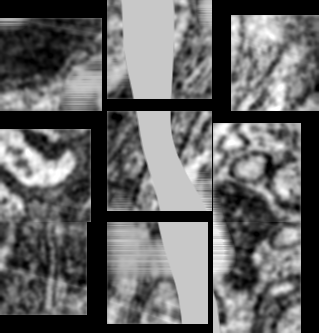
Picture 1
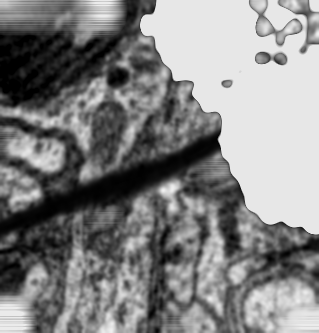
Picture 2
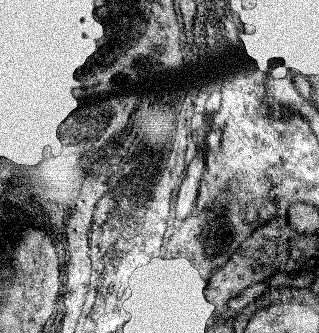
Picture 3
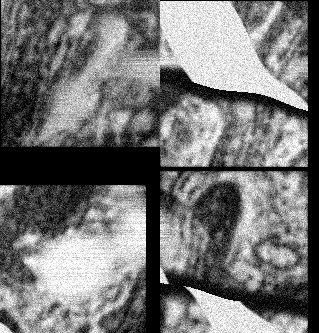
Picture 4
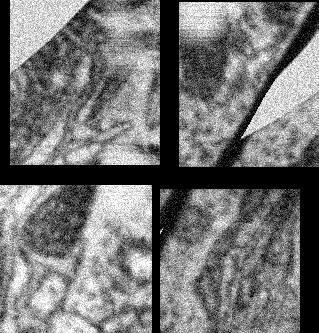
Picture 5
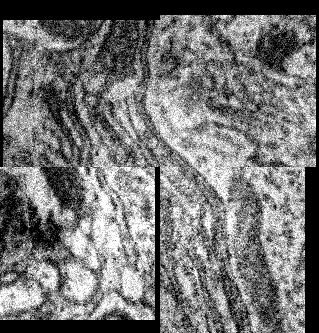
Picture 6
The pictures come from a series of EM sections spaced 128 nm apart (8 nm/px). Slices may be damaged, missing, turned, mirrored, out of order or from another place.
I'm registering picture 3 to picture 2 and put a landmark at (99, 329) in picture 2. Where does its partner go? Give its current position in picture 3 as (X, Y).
(96, 331)

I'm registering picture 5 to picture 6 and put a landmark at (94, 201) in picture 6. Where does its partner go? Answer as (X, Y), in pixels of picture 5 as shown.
(34, 226)

